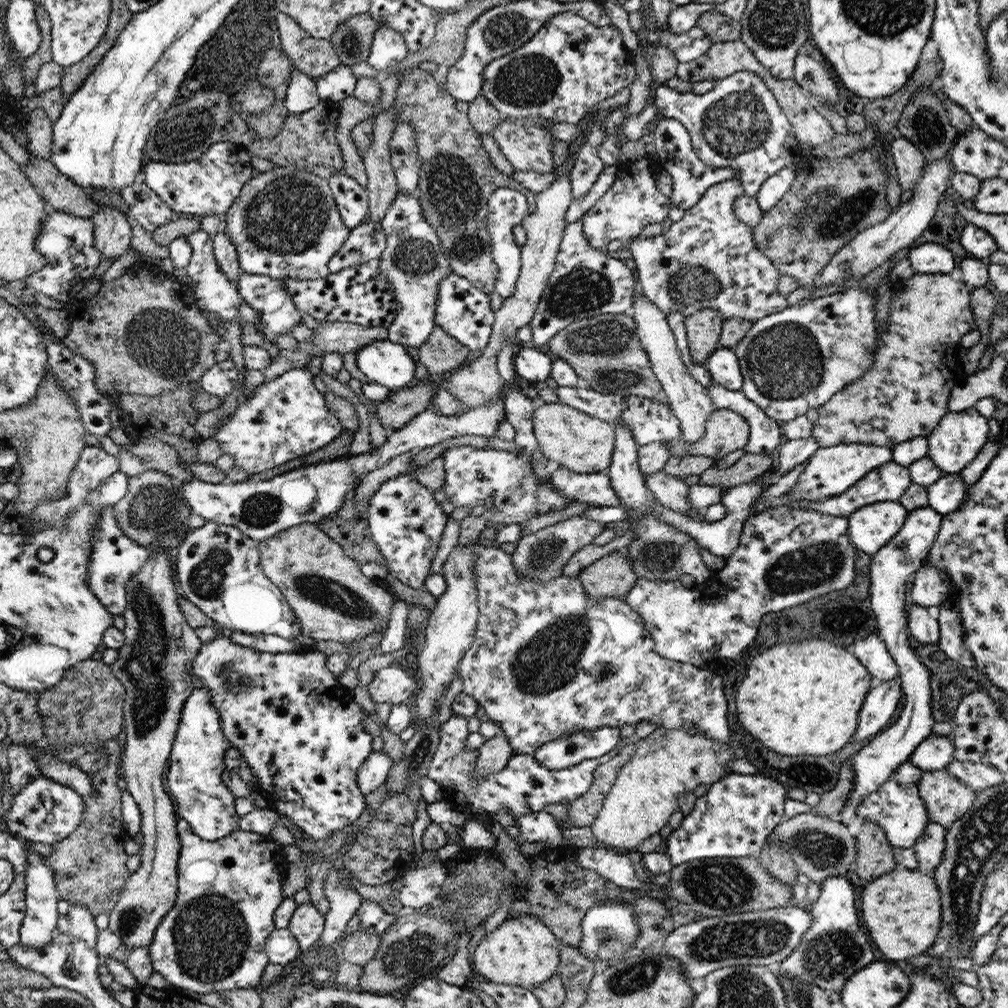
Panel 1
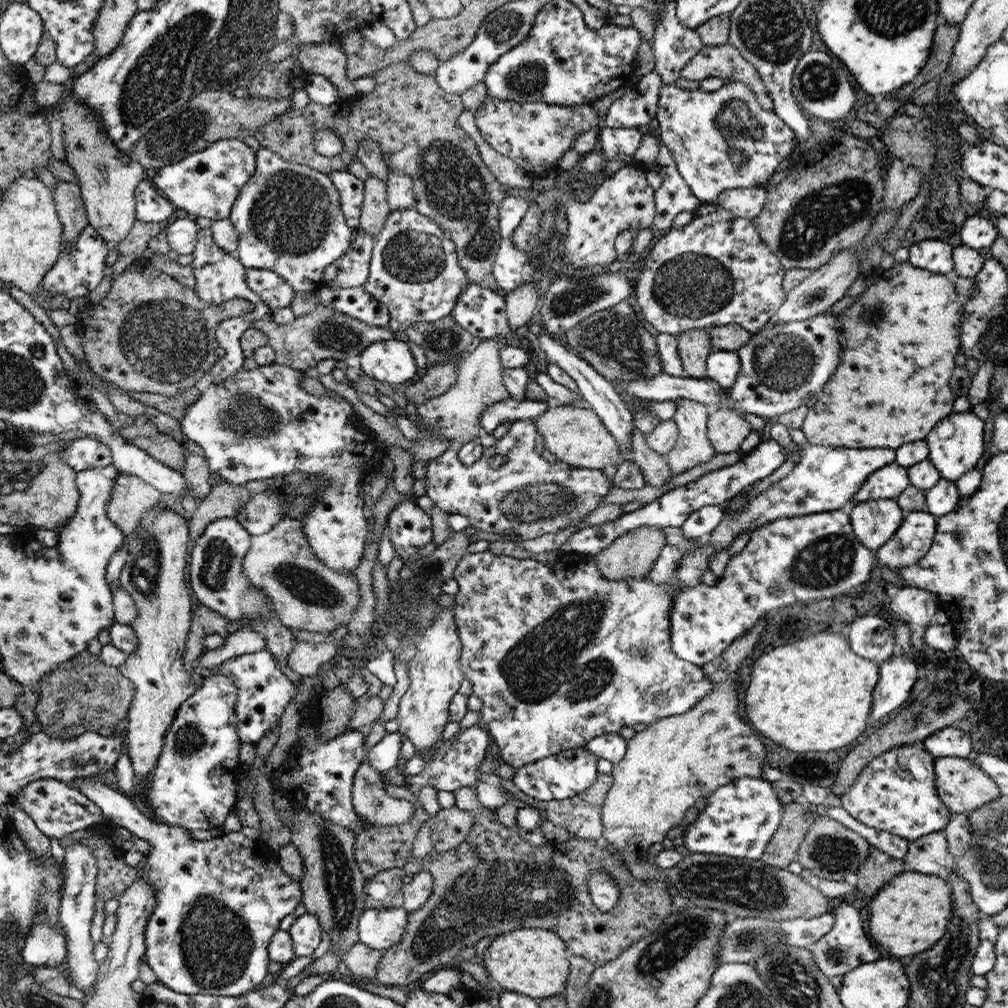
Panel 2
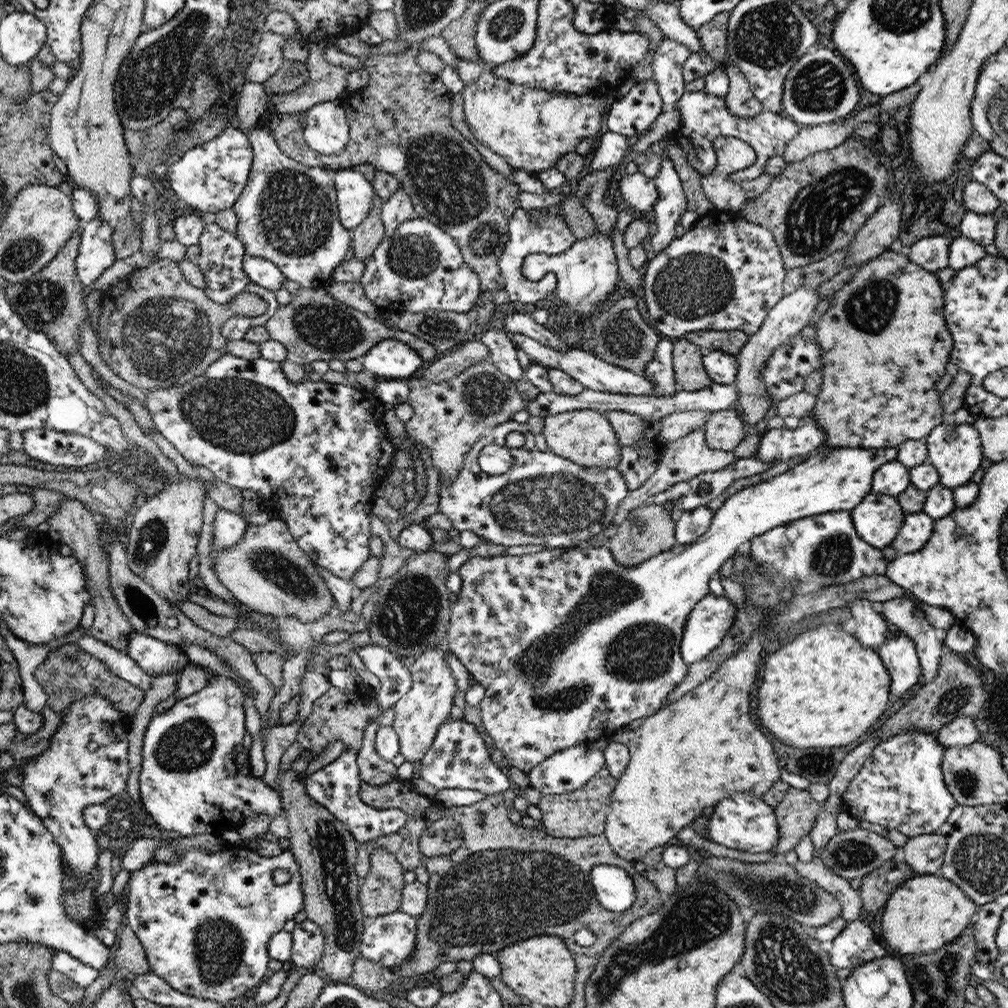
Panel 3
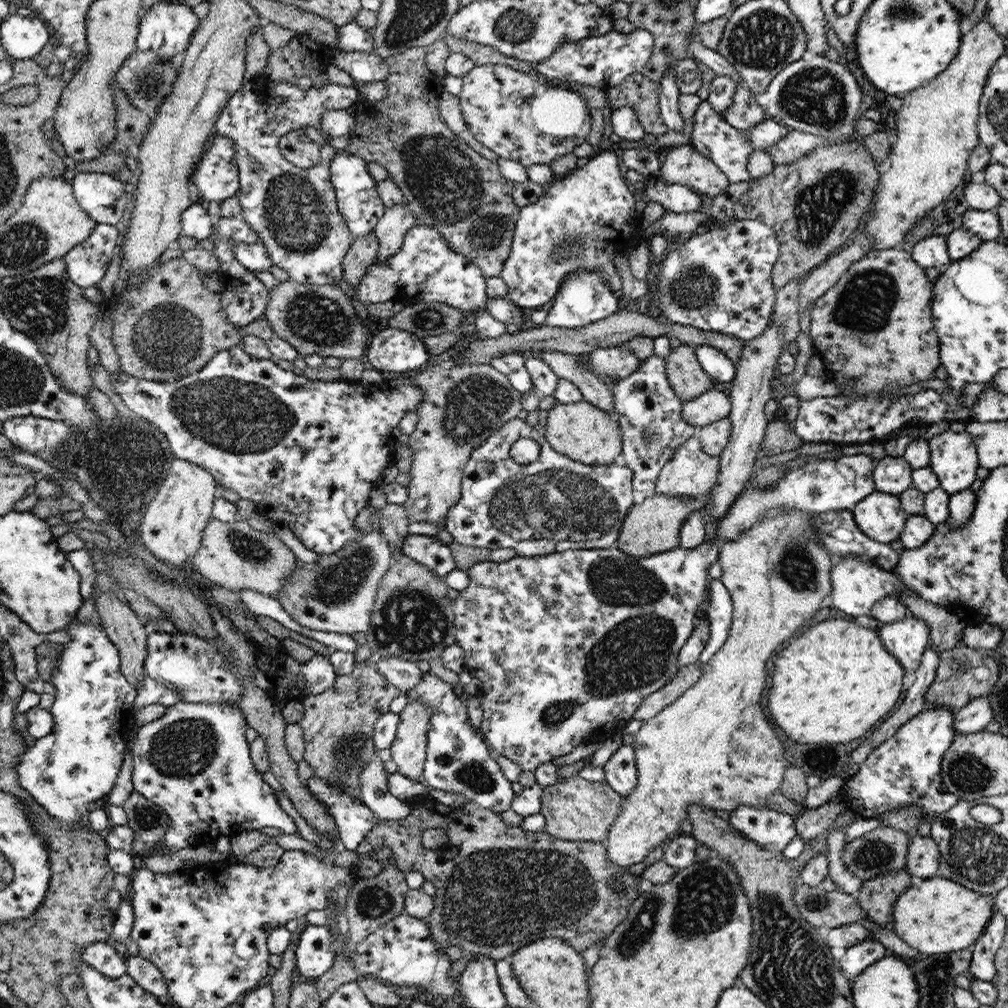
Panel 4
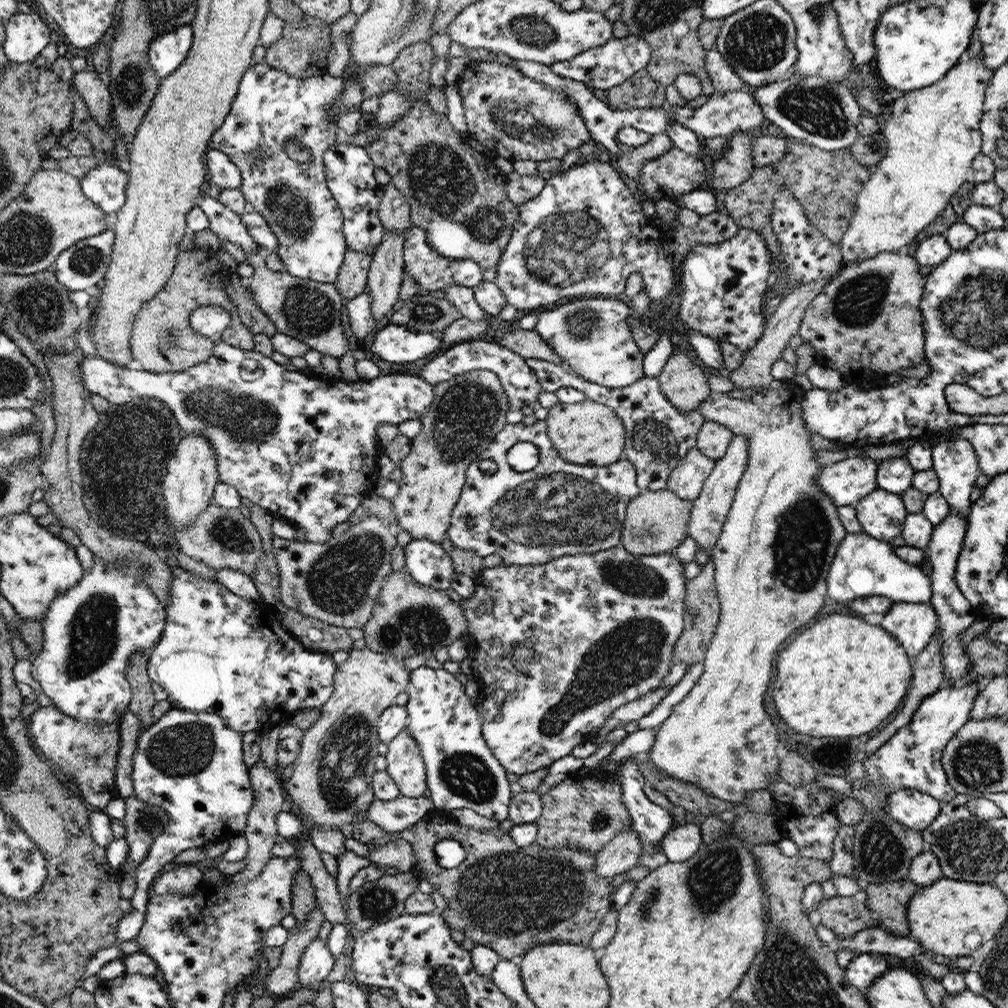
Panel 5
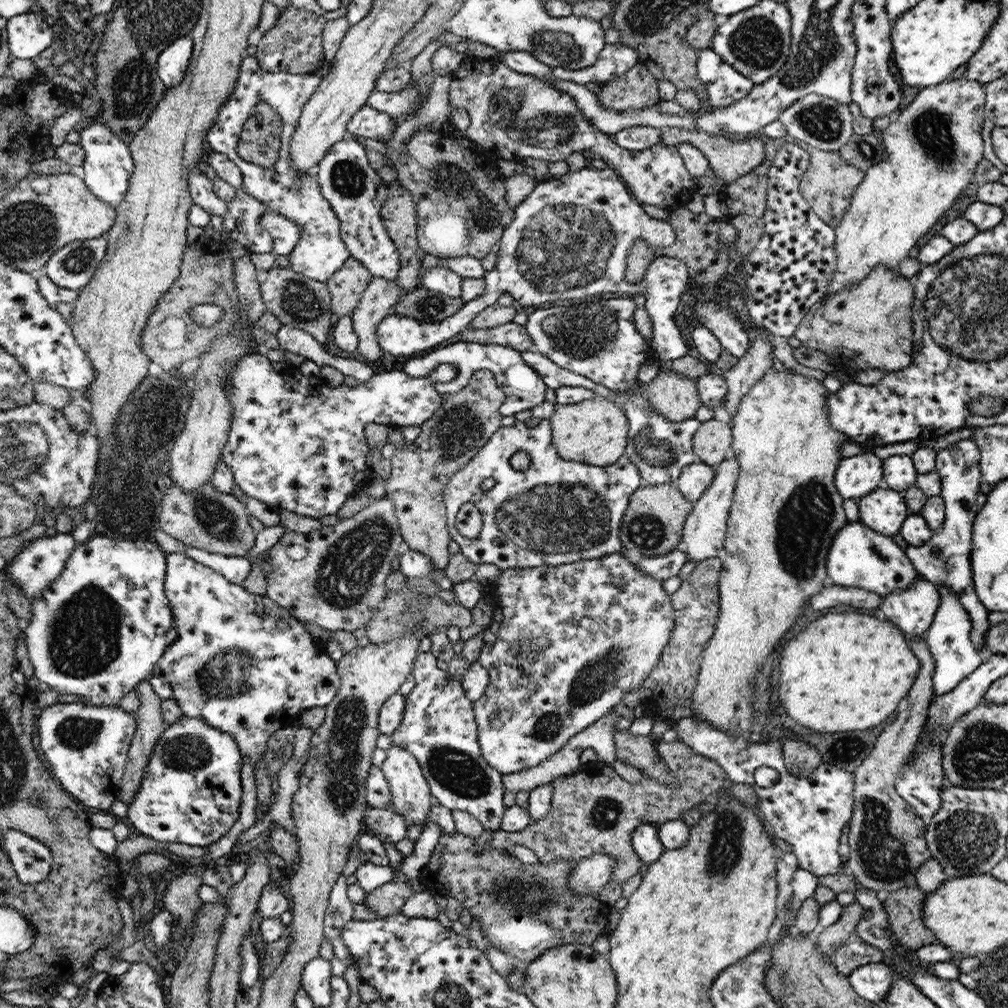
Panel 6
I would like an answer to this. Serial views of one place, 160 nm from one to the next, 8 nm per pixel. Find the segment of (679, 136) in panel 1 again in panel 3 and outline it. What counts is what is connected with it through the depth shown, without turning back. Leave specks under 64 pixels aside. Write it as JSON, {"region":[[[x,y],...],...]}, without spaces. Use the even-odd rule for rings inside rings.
{"region":[[[662,158],[658,174],[653,178],[658,200],[653,205],[656,233],[646,243],[650,255],[664,250],[676,236],[676,224],[687,211],[686,195],[679,174],[670,158]]]}

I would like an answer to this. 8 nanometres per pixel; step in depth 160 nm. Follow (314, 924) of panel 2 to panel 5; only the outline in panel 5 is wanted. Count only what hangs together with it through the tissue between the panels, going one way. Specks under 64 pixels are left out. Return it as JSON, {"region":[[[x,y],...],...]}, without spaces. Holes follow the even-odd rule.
{"region":[[[316,935],[303,952],[302,962],[299,964],[299,983],[302,987],[315,988],[317,995],[323,988],[320,986],[321,982],[332,972],[335,959],[327,943]]]}

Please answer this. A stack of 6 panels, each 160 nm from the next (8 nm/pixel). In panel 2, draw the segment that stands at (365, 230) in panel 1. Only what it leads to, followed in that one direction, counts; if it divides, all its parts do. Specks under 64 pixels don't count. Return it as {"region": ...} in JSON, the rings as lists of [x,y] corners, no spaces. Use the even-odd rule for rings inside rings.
{"region":[[[358,231],[351,250],[327,267],[323,274],[325,284],[335,289],[364,285],[369,276],[375,241],[371,234]]]}

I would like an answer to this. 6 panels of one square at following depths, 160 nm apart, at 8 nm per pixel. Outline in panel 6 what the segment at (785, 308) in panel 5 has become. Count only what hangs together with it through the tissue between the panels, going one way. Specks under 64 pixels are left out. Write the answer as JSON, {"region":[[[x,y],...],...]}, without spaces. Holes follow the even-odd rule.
{"region":[[[760,333],[744,357],[730,370],[721,373],[727,382],[725,408],[730,418],[736,416],[738,403],[744,395],[767,373],[767,370],[773,368],[772,361],[775,357],[770,342],[766,342],[766,335]]]}

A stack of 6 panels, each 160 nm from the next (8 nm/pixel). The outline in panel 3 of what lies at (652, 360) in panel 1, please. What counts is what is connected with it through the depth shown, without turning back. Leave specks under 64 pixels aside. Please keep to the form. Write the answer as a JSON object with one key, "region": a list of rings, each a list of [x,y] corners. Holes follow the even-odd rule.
{"region":[[[694,430],[665,448],[661,454],[658,468],[640,488],[637,488],[636,491],[630,491],[627,494],[627,497],[619,504],[619,509],[628,511],[636,509],[647,504],[651,496],[664,492],[664,490],[669,489],[676,483],[684,482],[685,480],[708,471],[714,472],[723,469],[733,462],[736,462],[738,459],[740,458],[737,458],[732,451],[711,449],[706,444],[703,430]]]}

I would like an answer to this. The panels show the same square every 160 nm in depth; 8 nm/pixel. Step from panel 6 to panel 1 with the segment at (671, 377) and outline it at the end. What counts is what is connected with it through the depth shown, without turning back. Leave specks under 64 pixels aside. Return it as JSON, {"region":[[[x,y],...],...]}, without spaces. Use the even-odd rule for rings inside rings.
{"region":[[[704,308],[685,320],[688,350],[696,364],[706,364],[710,354],[714,353],[716,344],[719,343],[722,318],[716,314],[716,310]]]}

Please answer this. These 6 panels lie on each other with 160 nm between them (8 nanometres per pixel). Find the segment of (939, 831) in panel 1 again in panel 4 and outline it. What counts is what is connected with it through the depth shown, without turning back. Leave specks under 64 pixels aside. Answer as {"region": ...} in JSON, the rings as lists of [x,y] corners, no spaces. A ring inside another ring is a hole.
{"region":[[[924,833],[912,837],[907,850],[906,870],[915,881],[935,876],[940,862],[939,845]]]}

